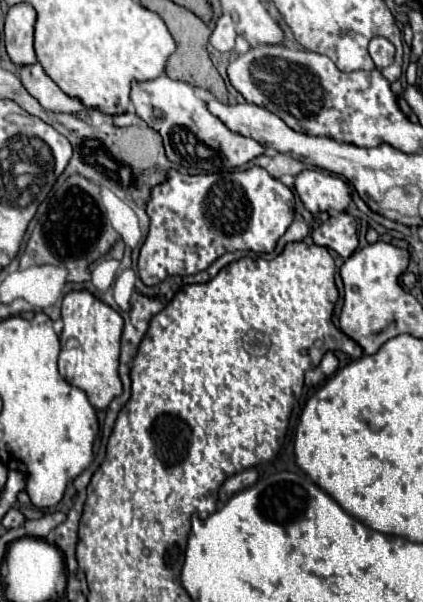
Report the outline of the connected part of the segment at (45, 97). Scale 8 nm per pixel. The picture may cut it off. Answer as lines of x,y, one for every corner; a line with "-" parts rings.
39,64
23,66
21,68
21,80
27,92
39,100
39,104
45,110
51,112
93,112
95,108
87,108
79,98
71,98
45,74
45,70

